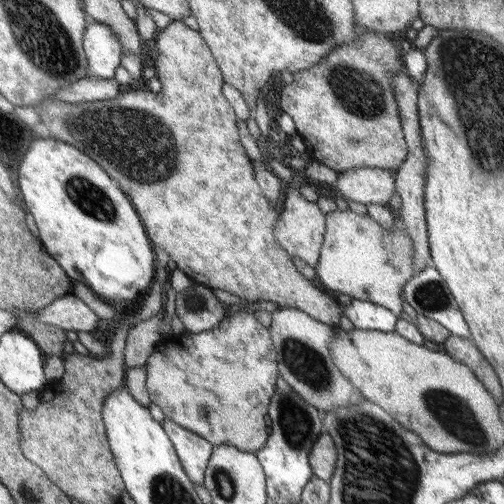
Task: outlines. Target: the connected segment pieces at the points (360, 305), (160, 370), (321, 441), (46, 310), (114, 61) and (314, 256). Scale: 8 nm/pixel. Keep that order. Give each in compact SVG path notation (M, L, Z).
M351 298L350 305L344 307L346 318L354 324L356 329L395 332L399 317L382 305Z
M240 311L225 317L210 331L198 334L185 332L163 338L145 365L148 396L151 403L162 410L165 419L198 433L210 444L236 445L242 451L256 454L268 442L264 416L269 412L270 400L280 376L277 367L277 352L270 330L256 320L254 312Z
M327 432L321 433L317 442L313 444L309 454L309 463L312 465L313 474L329 484L337 470L337 447L333 437Z
M70 294L56 299L50 306L41 308L33 316L44 324L57 326L64 331L92 333L100 320L97 314L76 296Z
M92 21L85 34L85 49L89 60L89 76L96 78L115 78L116 69L121 65L123 44L119 36L107 25Z
M287 189L286 197L280 210L281 218L275 224L275 239L286 252L293 257L301 258L306 264L315 267L321 254L321 246L325 240L325 214L318 205L303 197L299 189Z

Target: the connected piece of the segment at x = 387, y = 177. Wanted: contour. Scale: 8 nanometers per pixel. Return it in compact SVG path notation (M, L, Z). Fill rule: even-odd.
M355 168L338 173L337 181L334 184L344 196L366 206L376 203L388 205L388 201L394 196L394 192L397 192L396 172L381 168Z

